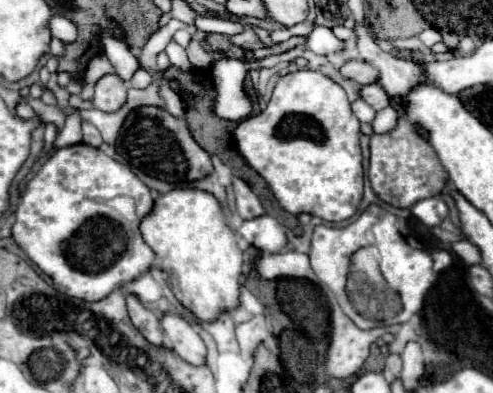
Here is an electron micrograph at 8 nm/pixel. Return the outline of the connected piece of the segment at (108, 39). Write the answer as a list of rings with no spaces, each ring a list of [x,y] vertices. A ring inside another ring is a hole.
[[[101,33],[99,39],[103,45],[103,53],[111,61],[111,65],[115,67],[115,75],[121,77],[123,81],[129,81],[133,77],[133,73],[139,69],[137,57],[129,51],[129,47],[123,41],[115,39],[109,33]]]

